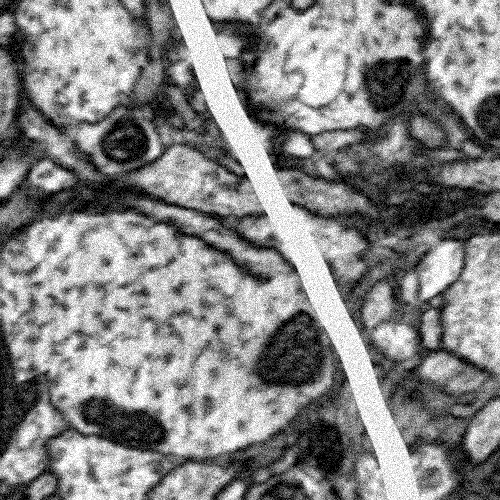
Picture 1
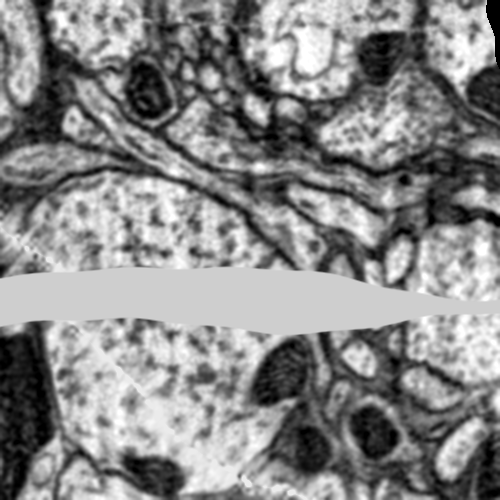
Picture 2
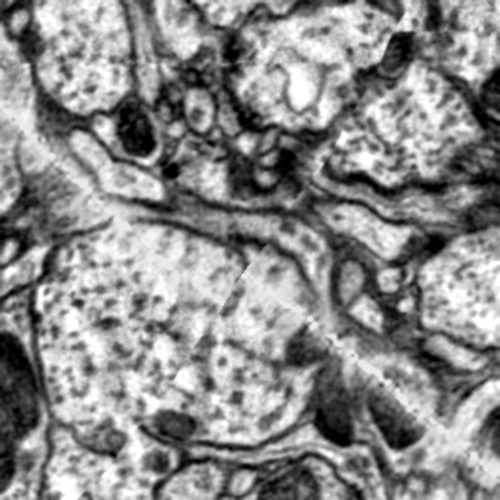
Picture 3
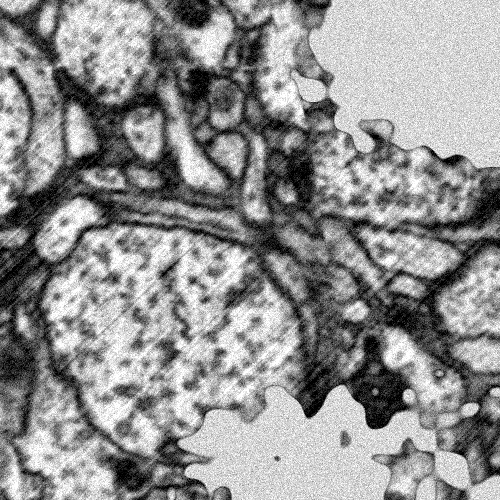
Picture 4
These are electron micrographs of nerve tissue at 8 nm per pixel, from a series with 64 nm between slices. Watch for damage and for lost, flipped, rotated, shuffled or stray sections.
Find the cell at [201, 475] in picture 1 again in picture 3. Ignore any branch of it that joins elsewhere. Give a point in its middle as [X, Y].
[197, 484]

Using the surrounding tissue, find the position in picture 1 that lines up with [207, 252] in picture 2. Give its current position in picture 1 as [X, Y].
[192, 294]

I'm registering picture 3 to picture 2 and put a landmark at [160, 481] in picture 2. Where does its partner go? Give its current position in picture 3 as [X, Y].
[169, 429]

